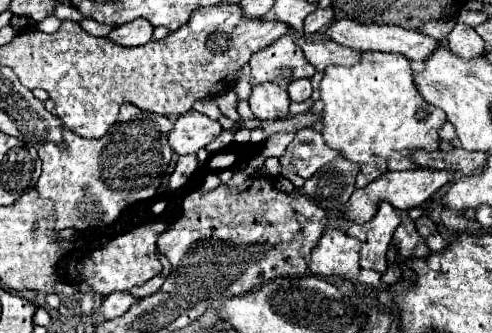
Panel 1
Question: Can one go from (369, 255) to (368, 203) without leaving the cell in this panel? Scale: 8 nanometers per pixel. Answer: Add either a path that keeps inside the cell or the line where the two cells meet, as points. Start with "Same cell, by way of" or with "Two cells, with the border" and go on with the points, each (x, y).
Two cells, with the border (353, 223), (359, 225), (367, 224), (378, 213), (382, 202), (389, 202), (394, 208), (402, 212)

